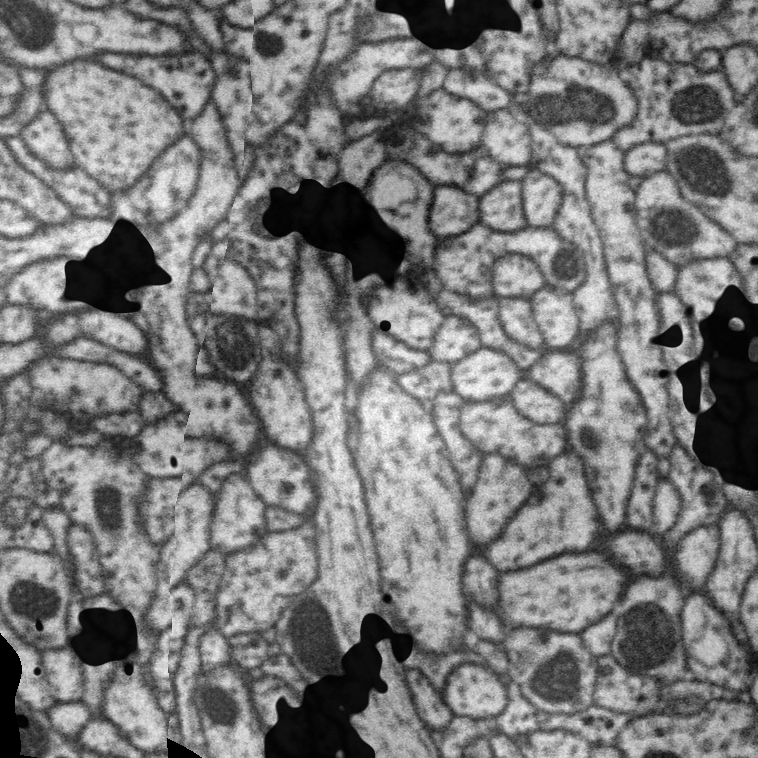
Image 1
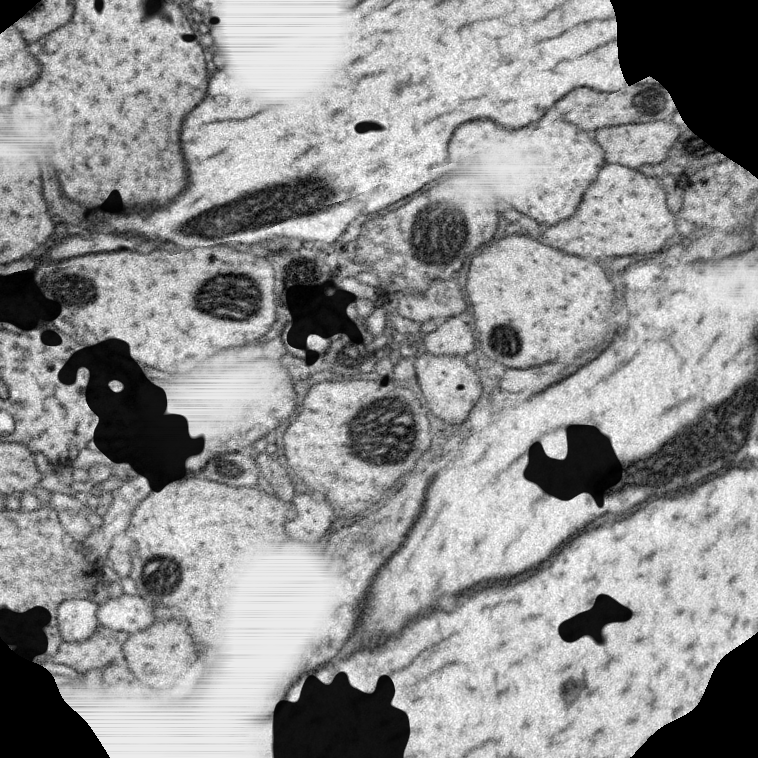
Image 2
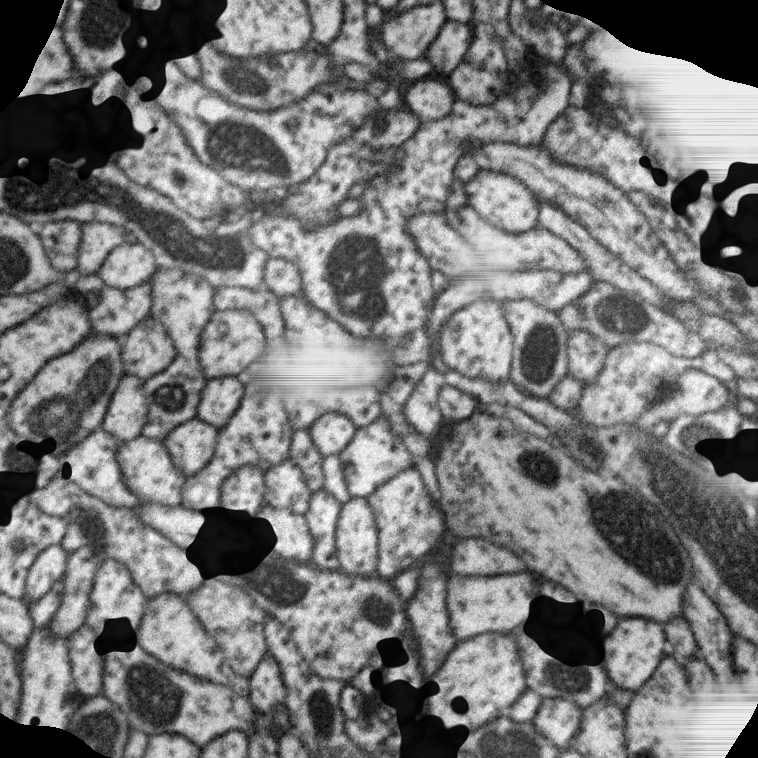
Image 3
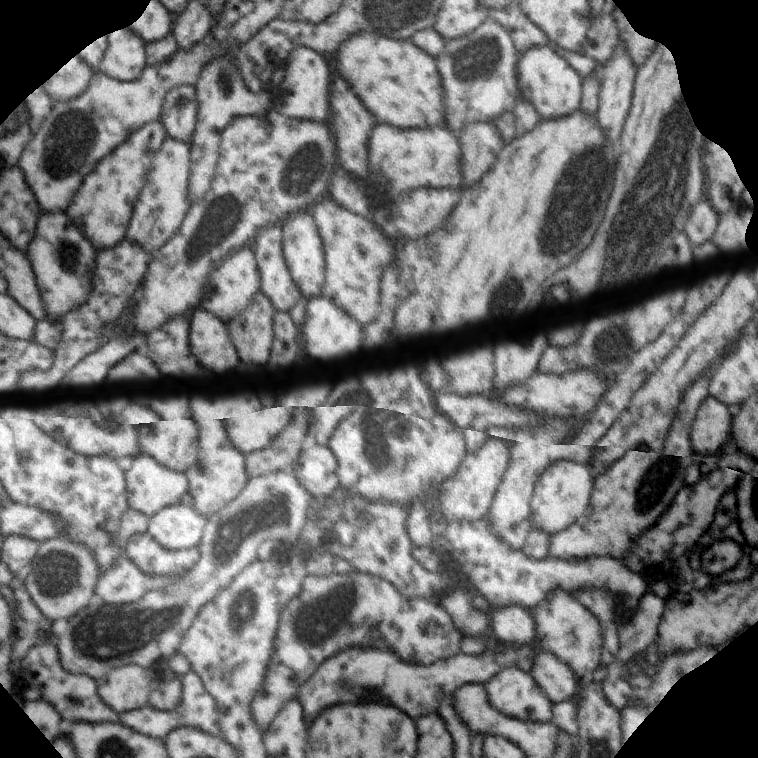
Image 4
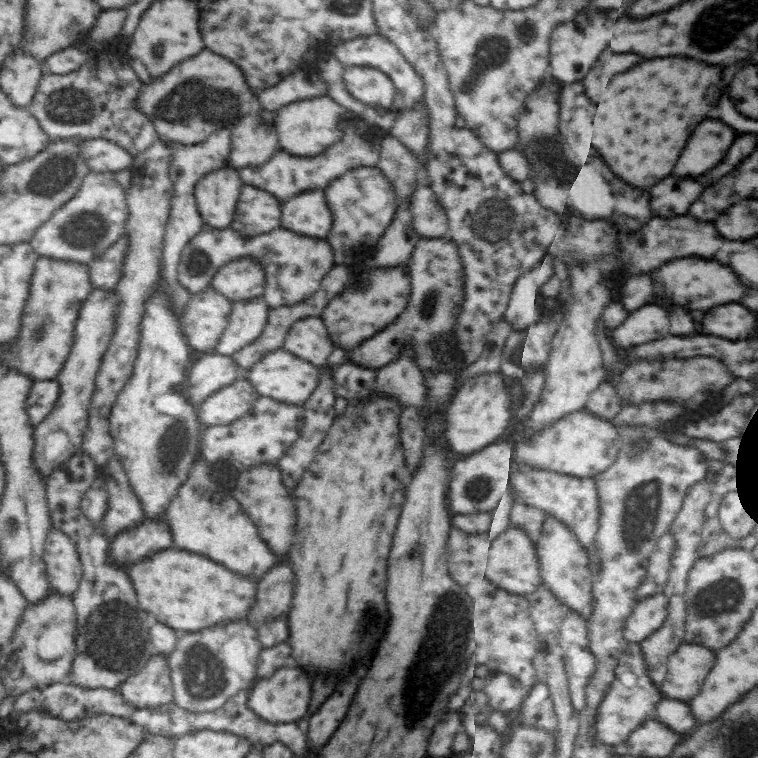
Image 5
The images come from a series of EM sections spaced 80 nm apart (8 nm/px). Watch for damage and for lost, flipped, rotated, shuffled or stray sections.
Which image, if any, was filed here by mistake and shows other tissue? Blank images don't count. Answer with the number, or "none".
2

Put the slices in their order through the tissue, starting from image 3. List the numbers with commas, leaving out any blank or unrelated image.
3, 4, 5, 1

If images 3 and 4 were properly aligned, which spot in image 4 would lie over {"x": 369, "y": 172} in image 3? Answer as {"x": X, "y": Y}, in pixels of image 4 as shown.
{"x": 435, "y": 564}

